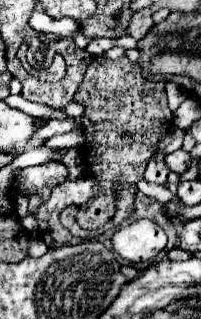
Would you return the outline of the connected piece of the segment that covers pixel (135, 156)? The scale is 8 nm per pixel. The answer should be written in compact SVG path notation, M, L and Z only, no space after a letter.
M125 55L121 59L95 57L85 73L85 79L75 93L77 103L85 107L85 117L93 123L95 131L85 135L85 167L89 177L97 183L89 203L77 209L77 223L81 229L95 231L105 225L115 213L115 193L113 181L139 183L143 179L149 159L157 153L161 139L171 129L173 113L167 107L165 83L143 79L139 63L129 61Z

